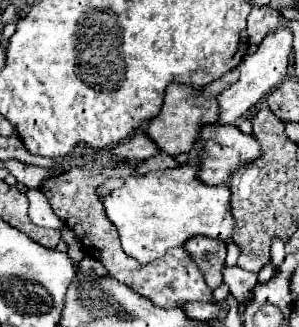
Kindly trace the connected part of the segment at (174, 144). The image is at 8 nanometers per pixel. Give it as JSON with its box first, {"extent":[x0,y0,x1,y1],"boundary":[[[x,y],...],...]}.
{"extent":[148,70,238,156],"boundary":[[[238,70],[226,72],[222,78],[216,82],[204,86],[200,92],[194,90],[194,86],[184,86],[184,84],[172,84],[166,88],[166,98],[162,104],[162,112],[150,122],[148,126],[148,136],[160,146],[162,152],[176,156],[180,152],[190,152],[196,142],[198,142],[198,132],[202,130],[204,124],[212,124],[218,120],[218,104],[216,96],[230,84],[238,80]]]}

